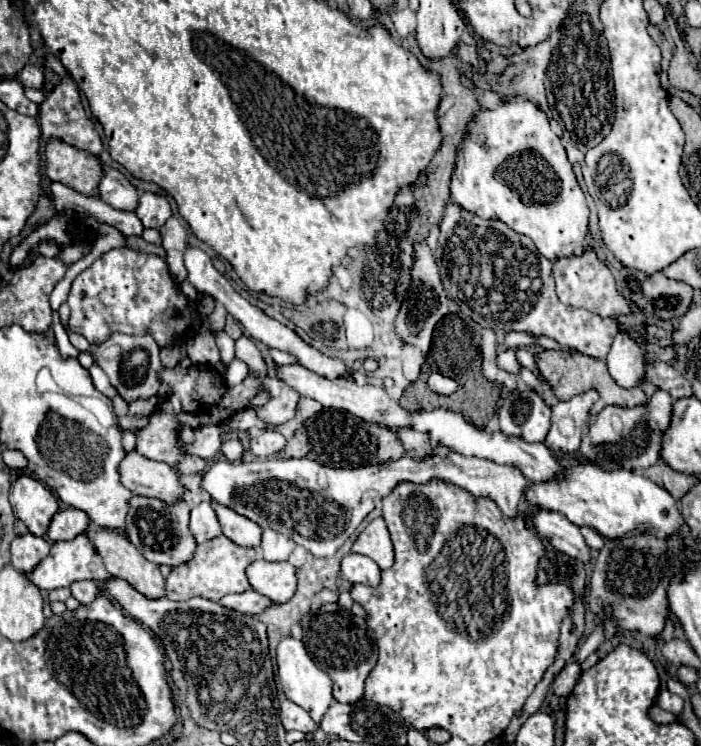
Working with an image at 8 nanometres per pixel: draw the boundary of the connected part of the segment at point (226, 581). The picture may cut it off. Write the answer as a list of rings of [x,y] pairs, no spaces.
[[[218,535],[202,545],[198,545],[194,557],[186,565],[178,565],[166,579],[166,597],[172,601],[186,601],[190,597],[206,597],[210,601],[220,601],[230,593],[244,593],[250,589],[246,579],[246,567],[256,559],[256,549],[246,549],[234,545],[226,535]]]

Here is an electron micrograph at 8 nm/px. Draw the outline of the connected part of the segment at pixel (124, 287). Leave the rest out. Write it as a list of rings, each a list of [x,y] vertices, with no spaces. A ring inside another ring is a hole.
[[[128,247],[112,249],[104,253],[100,259],[96,259],[88,269],[84,269],[72,283],[72,289],[68,293],[68,307],[70,307],[70,319],[68,329],[72,333],[80,333],[88,339],[88,343],[102,343],[108,339],[110,333],[130,333],[130,335],[144,335],[150,333],[160,347],[168,345],[176,337],[186,337],[192,333],[192,307],[188,303],[188,297],[178,289],[174,277],[170,275],[170,269],[166,261],[162,261],[156,255],[132,251]]]

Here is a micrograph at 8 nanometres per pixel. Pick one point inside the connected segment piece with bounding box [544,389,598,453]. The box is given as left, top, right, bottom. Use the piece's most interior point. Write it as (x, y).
(569, 418)

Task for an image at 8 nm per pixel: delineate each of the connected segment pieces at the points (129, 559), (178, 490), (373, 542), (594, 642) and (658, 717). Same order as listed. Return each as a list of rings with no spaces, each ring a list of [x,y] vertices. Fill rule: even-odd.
[[[98,529],[92,541],[110,575],[128,581],[136,591],[150,599],[160,599],[164,595],[164,577],[160,567],[144,559],[128,537],[116,531]]]
[[[136,449],[128,451],[120,461],[120,481],[134,495],[156,497],[166,503],[182,499],[184,487],[174,467],[162,461],[150,461]]]
[[[376,517],[356,539],[352,545],[354,553],[366,555],[378,563],[380,569],[390,569],[394,565],[394,549],[390,541],[390,533],[382,517]]]
[[[596,627],[586,639],[584,639],[584,643],[580,645],[580,649],[576,651],[578,655],[574,655],[576,657],[576,661],[578,663],[582,663],[590,653],[594,653],[600,645],[602,645],[602,641],[604,641],[604,633],[602,633],[602,627]]]
[[[652,705],[650,707],[650,711],[648,711],[648,715],[650,715],[650,719],[654,721],[654,723],[674,723],[676,721],[676,717],[672,715],[672,713],[666,713],[664,709],[660,709],[658,705]]]

